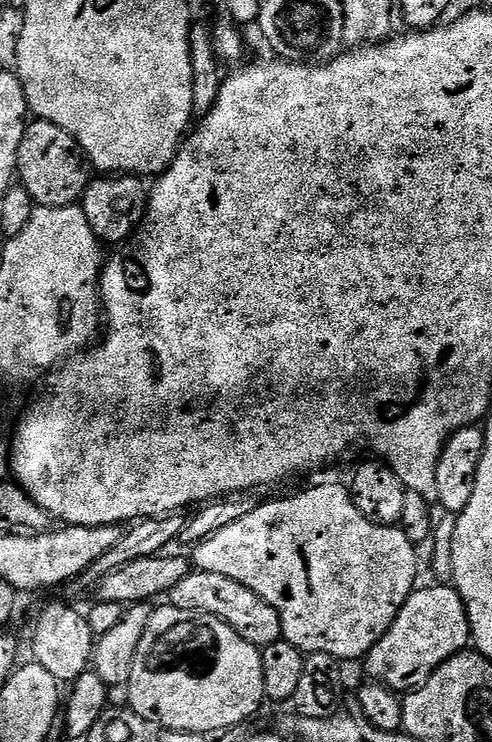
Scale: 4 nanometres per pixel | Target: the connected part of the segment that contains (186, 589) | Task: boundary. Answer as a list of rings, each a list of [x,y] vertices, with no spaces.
[[[199,570],[189,571],[188,576],[182,578],[178,586],[174,586],[174,590],[166,593],[166,600],[174,608],[214,614],[219,620],[230,625],[239,636],[246,638],[246,642],[250,642],[255,648],[261,650],[278,642],[284,635],[278,610],[274,610],[270,602],[258,598],[258,594],[242,586],[242,582],[234,582],[234,578],[226,578],[222,574]]]

